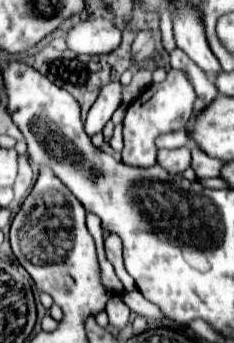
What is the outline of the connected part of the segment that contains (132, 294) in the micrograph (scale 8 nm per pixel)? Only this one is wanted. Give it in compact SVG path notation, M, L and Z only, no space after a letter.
M133 289L133 291L129 291L129 293L123 291L121 299L123 299L123 301L129 305L129 309L135 311L137 315L151 317L151 319L161 319L161 317L163 317L163 313L159 311L159 307L153 305L153 303L149 303L137 289Z

